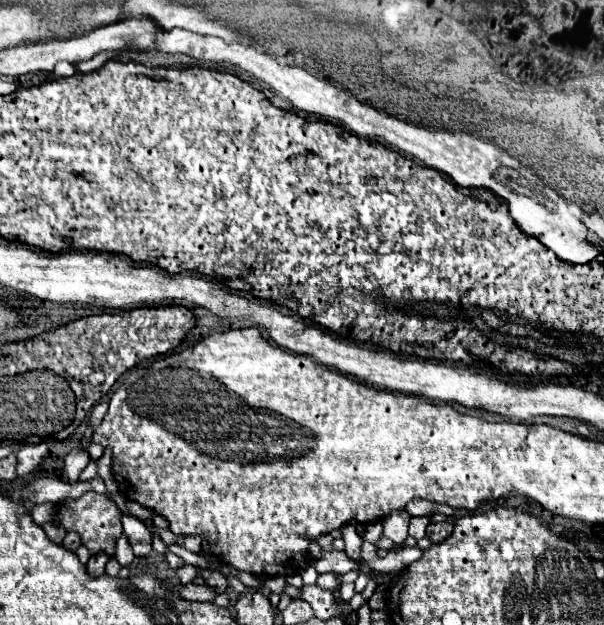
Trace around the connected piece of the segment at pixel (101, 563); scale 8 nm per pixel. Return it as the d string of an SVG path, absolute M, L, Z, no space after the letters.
M104 552L94 554L94 556L88 560L88 564L86 564L88 574L90 574L90 576L102 576L102 574L104 574L104 566L106 566L106 562L108 562L108 556L106 556Z

